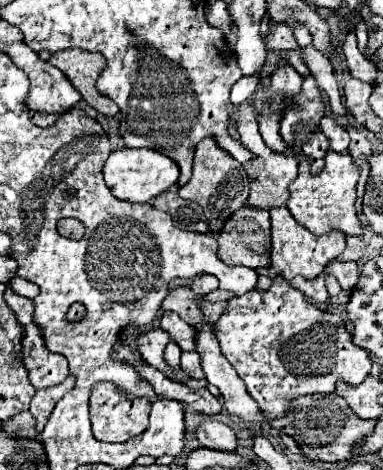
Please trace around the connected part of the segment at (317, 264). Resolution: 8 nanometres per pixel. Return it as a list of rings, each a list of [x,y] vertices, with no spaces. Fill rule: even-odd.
[[[286,206],[270,210],[270,224],[272,224],[272,248],[270,248],[270,268],[260,268],[258,274],[274,278],[278,272],[286,278],[292,280],[294,276],[304,276],[308,280],[320,276],[326,268],[326,264],[334,258],[340,256],[344,250],[344,234],[340,230],[332,230],[322,236],[314,236],[308,228],[300,226],[292,214],[286,210]]]

